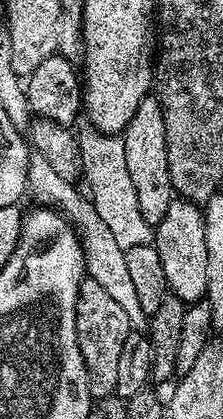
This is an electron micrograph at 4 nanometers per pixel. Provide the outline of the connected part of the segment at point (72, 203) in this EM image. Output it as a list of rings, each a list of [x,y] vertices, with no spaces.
[[[36,151],[28,155],[27,192],[37,199],[35,201],[40,205],[50,206],[66,218],[67,223],[75,229],[75,234],[79,237],[79,245],[83,247],[83,266],[86,275],[93,282],[97,282],[97,286],[102,286],[121,306],[121,310],[125,310],[125,318],[129,318],[134,331],[146,333],[149,328],[149,317],[145,314],[145,310],[141,310],[141,302],[137,299],[135,287],[129,279],[125,250],[117,246],[113,233],[110,232],[109,226],[105,226],[101,214],[97,214],[94,204],[84,193],[82,196],[75,187],[72,181],[61,178],[61,174],[54,172],[49,158]]]

